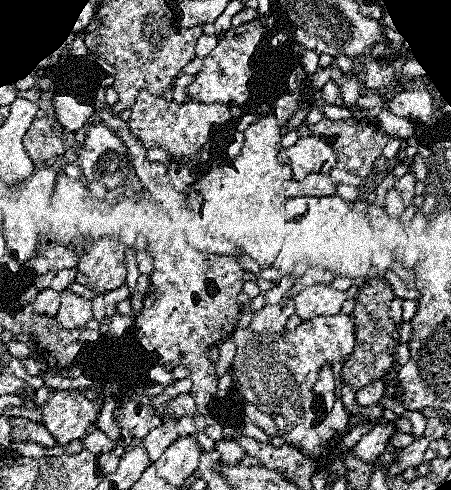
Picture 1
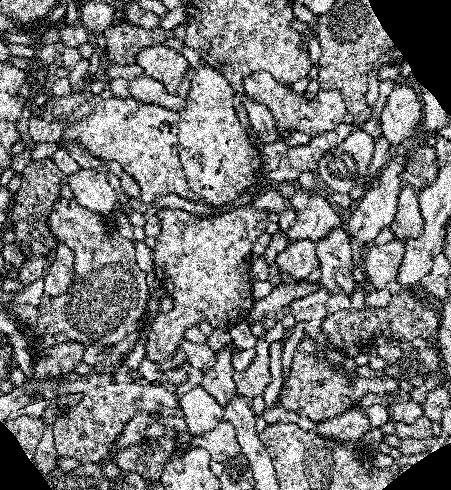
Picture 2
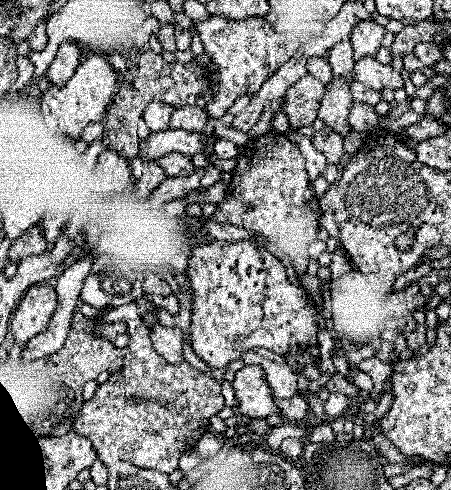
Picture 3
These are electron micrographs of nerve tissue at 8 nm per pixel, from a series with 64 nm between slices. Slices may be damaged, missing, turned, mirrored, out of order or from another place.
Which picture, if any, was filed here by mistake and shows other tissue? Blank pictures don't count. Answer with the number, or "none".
none

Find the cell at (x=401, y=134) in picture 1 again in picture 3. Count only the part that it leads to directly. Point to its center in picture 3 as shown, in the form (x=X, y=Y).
(x=292, y=447)

